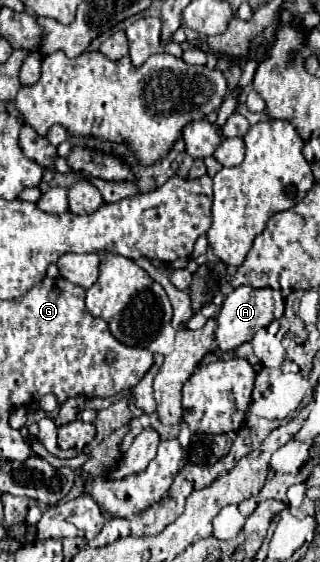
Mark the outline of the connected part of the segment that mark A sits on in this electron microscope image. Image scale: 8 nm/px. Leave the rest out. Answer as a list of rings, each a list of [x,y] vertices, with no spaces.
[[[240,286],[234,292],[230,292],[222,304],[222,310],[216,318],[218,328],[216,328],[216,342],[222,352],[226,350],[236,350],[244,342],[250,342],[252,336],[260,330],[266,328],[272,320],[282,318],[284,314],[284,298],[278,290],[272,288],[250,288],[250,286]]]

